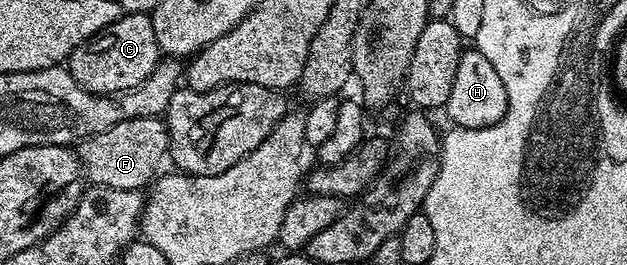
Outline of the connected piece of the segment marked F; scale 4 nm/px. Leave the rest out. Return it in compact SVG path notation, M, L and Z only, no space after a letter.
M160 117L126 119L117 126L102 131L101 134L91 136L89 139L80 141L77 146L77 155L83 167L86 179L96 187L140 191L148 187L160 171L159 164L165 160L170 144L166 123Z

